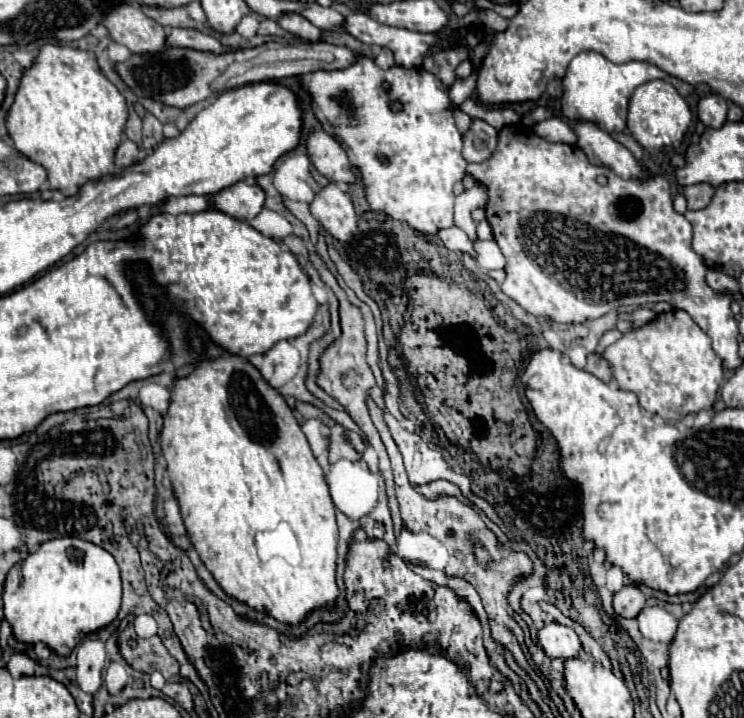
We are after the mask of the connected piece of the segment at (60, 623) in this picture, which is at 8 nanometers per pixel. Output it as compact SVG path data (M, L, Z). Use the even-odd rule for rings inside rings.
M54 538L26 560L14 564L4 584L4 618L20 642L44 642L68 656L84 634L108 626L120 610L122 586L118 564L110 552L82 538Z

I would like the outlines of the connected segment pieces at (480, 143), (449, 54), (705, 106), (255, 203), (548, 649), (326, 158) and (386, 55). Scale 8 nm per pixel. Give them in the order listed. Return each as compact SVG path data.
M474 120L472 128L464 134L462 156L466 162L484 162L492 156L498 142L498 130L484 120Z
M456 44L456 46L450 46L448 50L440 50L440 52L434 52L430 56L424 58L422 62L422 68L434 76L438 76L442 80L442 84L446 86L452 86L458 76L456 76L456 68L460 62L468 60L470 54L468 54L468 46L466 44Z
M710 94L698 102L698 118L704 122L704 126L718 128L726 122L728 112L728 100L724 100L718 94Z
M238 182L214 194L216 208L240 220L252 220L262 210L264 200L266 192L258 184L248 184L248 182Z
M558 622L544 624L538 630L538 642L542 644L548 658L578 658L582 642L576 636L576 632L568 626L562 626Z
M312 132L308 136L308 154L316 170L330 182L352 184L356 180L344 148L326 132Z
M386 48L382 49L378 56L374 56L374 62L376 62L380 68L384 68L384 70L386 70L386 68L392 68L392 66L395 65L393 53Z

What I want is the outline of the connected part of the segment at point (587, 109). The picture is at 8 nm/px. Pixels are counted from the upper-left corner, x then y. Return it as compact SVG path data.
M582 52L570 62L570 66L564 74L564 94L562 94L562 100L560 100L562 102L562 114L570 120L594 122L598 128L602 128L606 132L624 132L626 130L628 100L640 84L650 82L650 80L666 80L682 96L688 96L694 90L684 80L668 76L666 72L662 72L660 68L656 68L648 62L614 64L598 52Z

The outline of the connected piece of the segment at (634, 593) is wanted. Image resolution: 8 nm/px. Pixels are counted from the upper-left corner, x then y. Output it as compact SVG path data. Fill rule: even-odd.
M636 584L622 586L622 590L614 594L614 610L616 610L616 614L620 614L624 618L638 616L638 612L644 606L646 606L646 598Z

